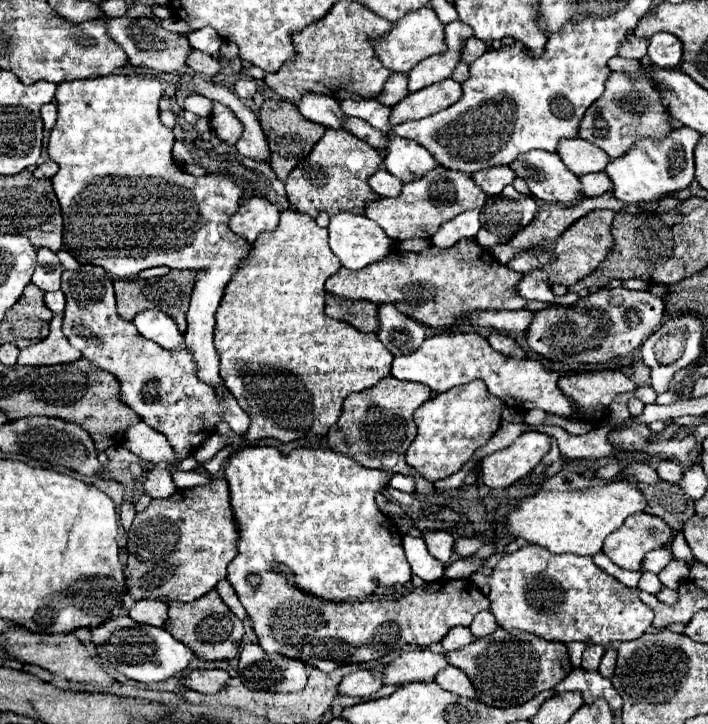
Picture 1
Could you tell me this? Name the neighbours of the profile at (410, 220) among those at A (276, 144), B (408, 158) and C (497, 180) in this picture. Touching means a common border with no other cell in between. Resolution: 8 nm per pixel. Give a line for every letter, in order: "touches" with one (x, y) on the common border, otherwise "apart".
A: apart
B: touches (423, 176)
C: touches (478, 185)

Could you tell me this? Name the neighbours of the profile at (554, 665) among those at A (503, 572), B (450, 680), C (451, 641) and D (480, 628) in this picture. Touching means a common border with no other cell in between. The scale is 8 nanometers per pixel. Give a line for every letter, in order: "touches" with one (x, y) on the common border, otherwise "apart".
A: touches (534, 634)
B: touches (467, 677)
C: touches (460, 647)
D: touches (486, 635)

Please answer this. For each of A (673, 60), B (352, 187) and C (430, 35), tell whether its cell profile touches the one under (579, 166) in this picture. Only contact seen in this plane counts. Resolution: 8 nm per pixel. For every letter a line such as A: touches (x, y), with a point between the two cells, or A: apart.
A: apart
B: apart
C: apart

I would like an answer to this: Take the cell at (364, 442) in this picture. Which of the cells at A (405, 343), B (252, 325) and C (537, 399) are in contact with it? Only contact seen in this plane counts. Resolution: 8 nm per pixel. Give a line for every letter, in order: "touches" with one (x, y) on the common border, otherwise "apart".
A: apart
B: touches (347, 397)
C: touches (413, 381)

